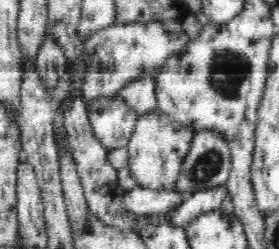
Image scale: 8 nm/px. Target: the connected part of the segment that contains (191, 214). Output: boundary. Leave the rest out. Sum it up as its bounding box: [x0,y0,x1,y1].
[167,185,228,229]

